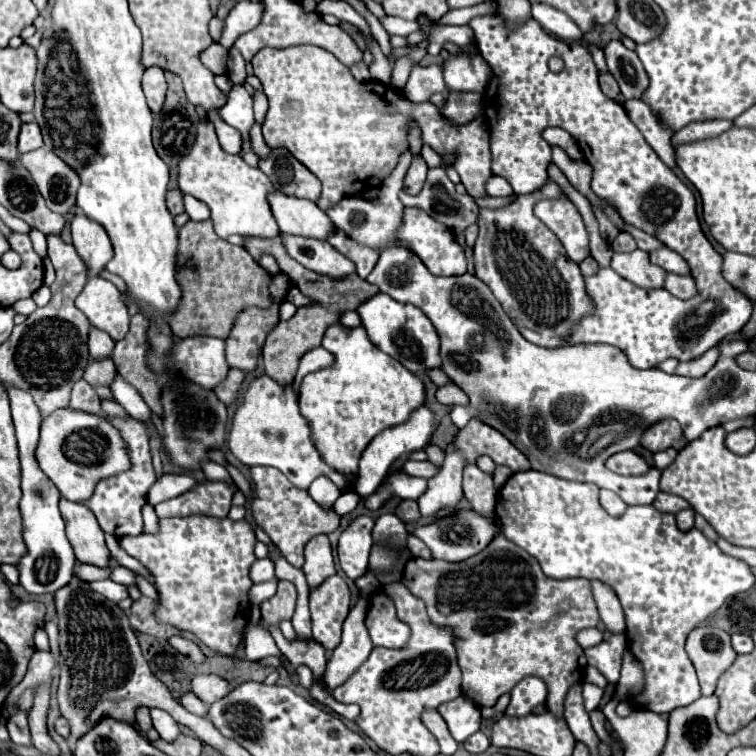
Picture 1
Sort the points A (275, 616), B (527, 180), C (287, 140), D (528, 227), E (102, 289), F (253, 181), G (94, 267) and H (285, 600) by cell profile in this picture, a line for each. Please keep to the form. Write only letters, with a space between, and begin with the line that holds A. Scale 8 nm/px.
A H
B
C
D
E
F
G

